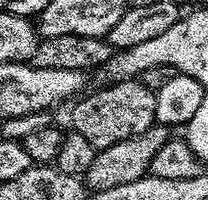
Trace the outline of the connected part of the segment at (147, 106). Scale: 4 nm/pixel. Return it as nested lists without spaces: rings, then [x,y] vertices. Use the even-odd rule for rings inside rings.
[[[144,80],[115,81],[106,84],[106,89],[98,93],[86,92],[72,102],[72,132],[83,135],[93,150],[106,149],[111,143],[120,143],[122,139],[132,139],[147,131],[147,127],[157,124],[155,119],[155,92],[144,85]]]

